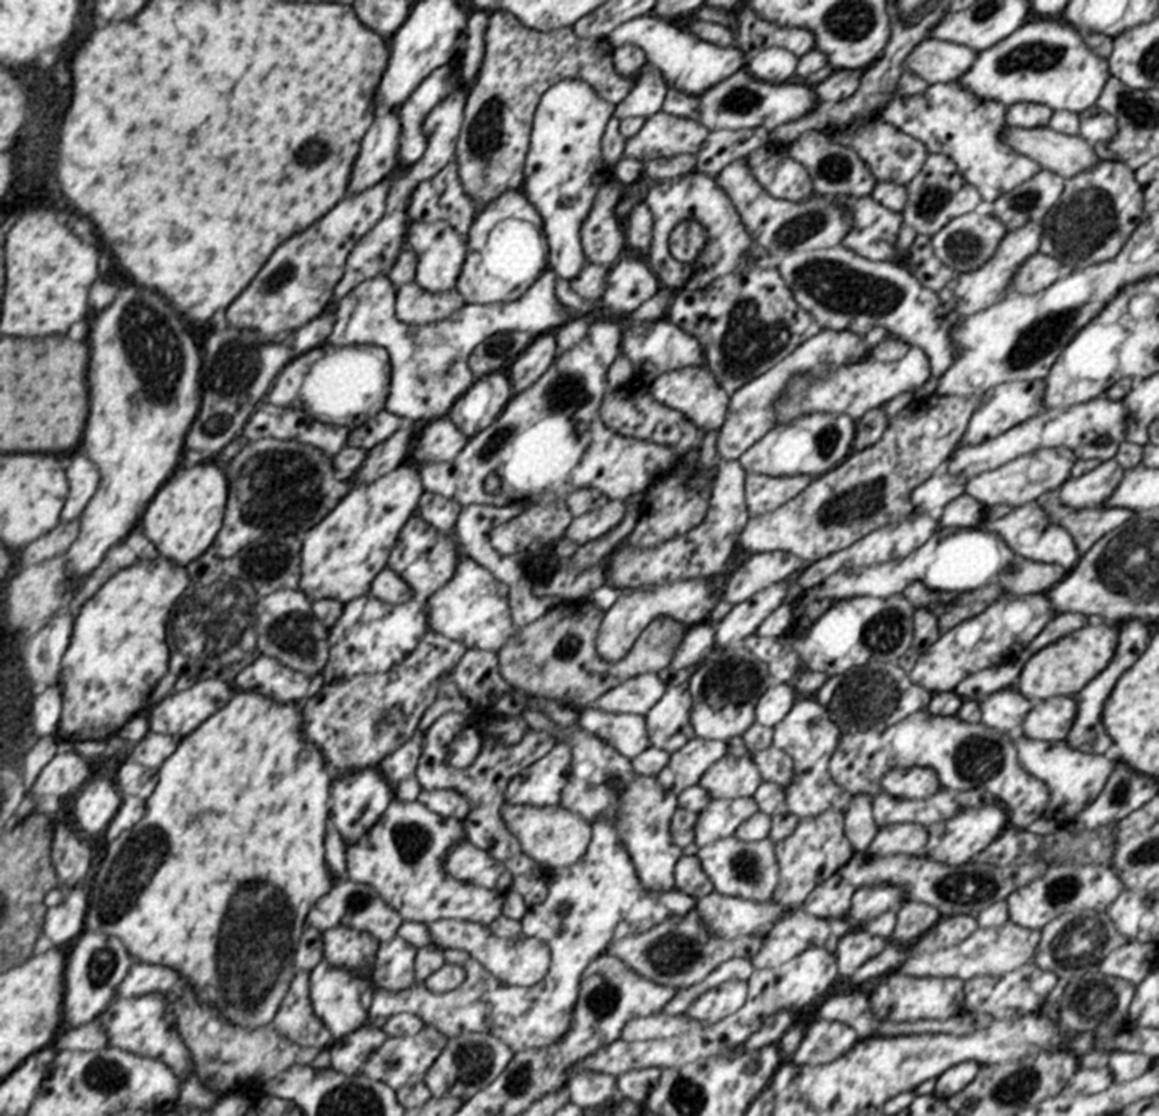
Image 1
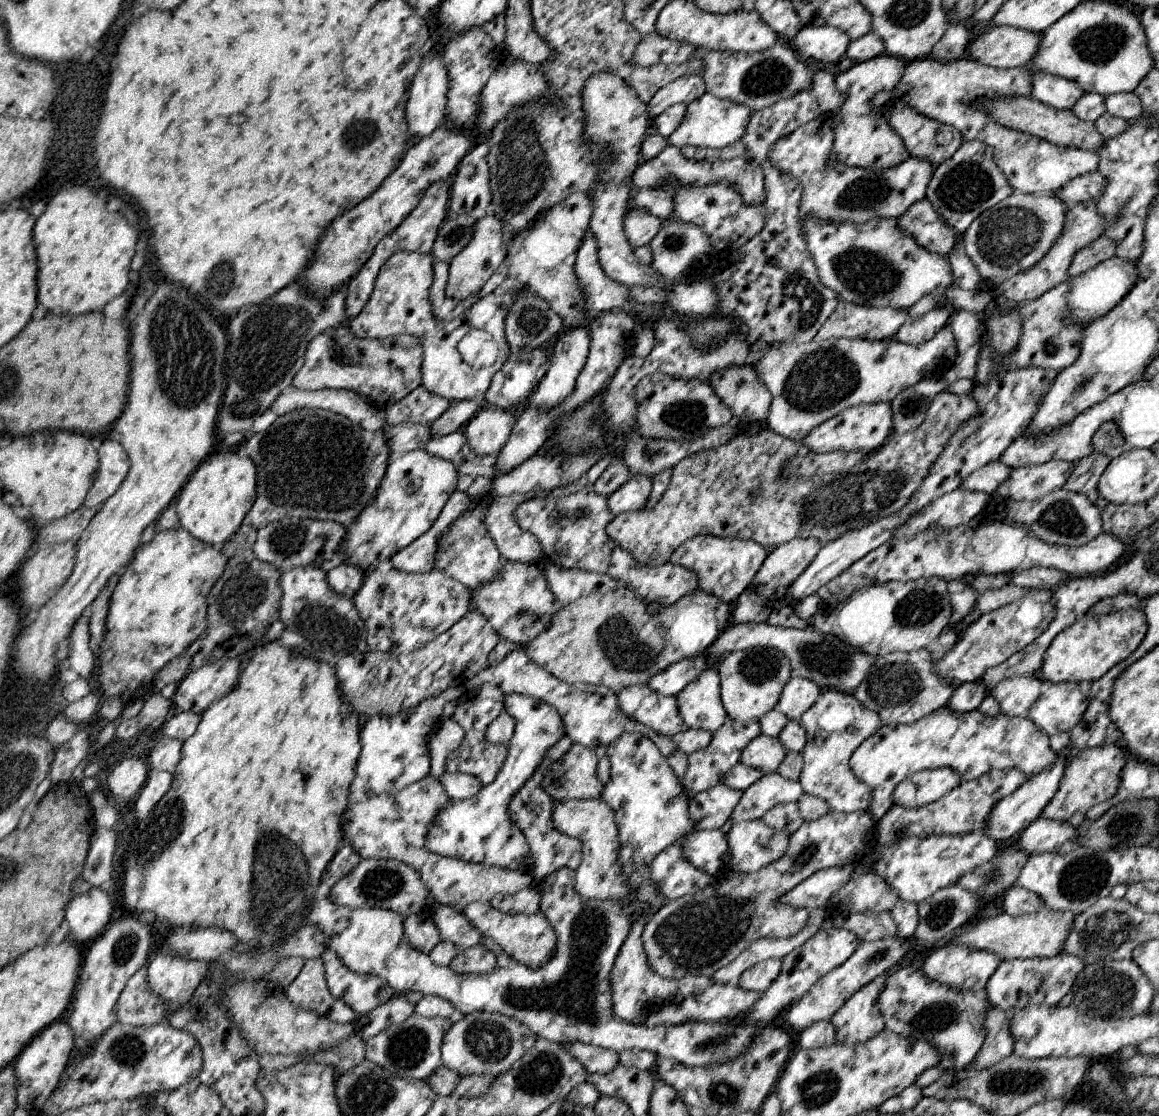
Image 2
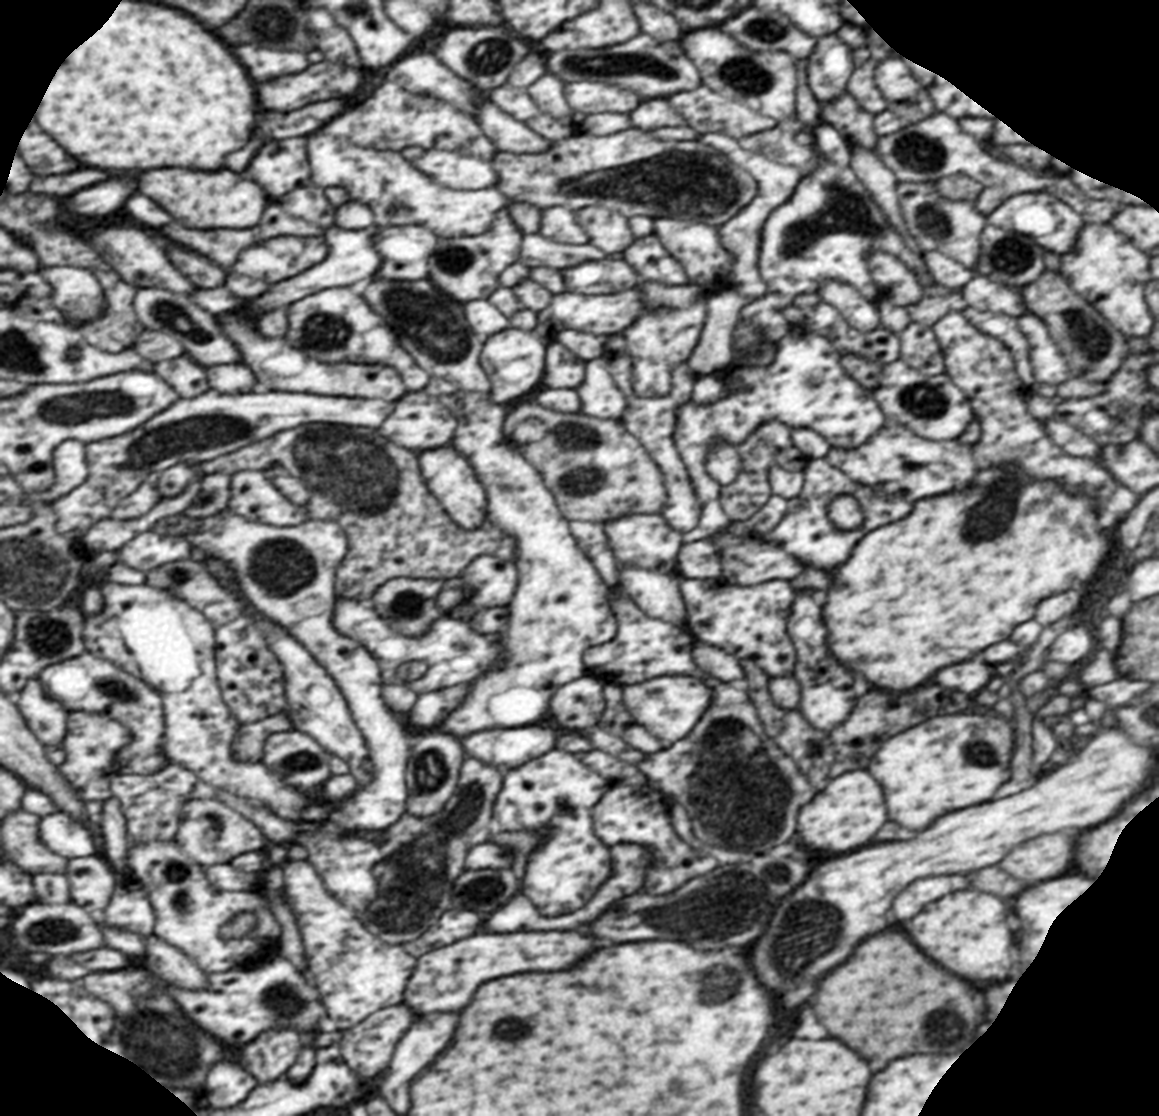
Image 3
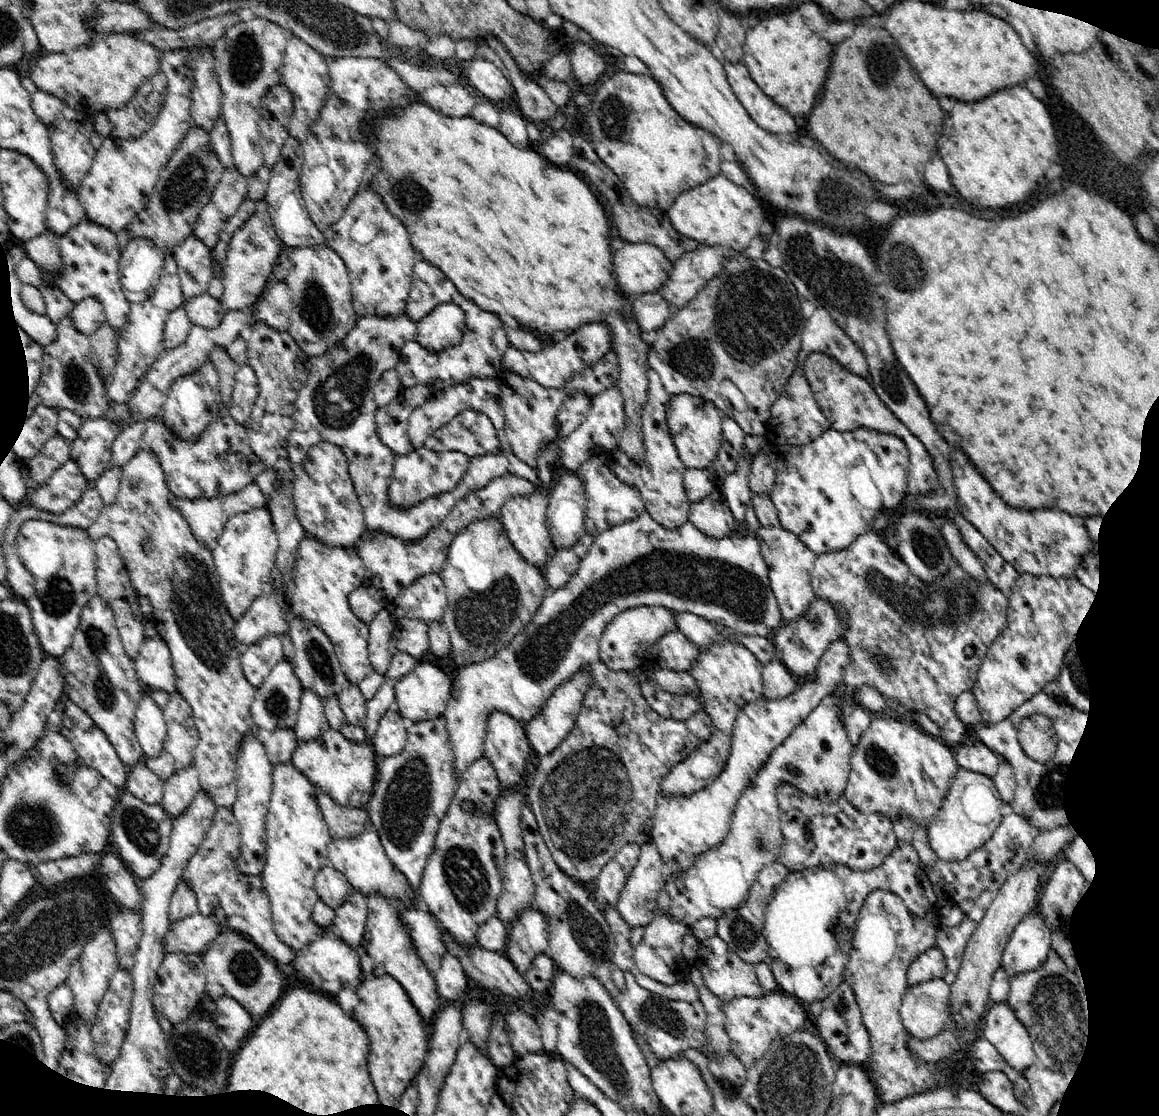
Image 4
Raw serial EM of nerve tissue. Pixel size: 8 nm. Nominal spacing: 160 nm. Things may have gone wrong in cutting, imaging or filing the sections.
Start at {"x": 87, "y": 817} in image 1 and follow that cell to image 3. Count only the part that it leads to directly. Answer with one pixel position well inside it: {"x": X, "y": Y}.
{"x": 1073, "y": 644}

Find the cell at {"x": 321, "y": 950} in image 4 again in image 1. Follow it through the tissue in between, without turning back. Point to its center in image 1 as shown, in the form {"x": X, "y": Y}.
{"x": 1051, "y": 719}

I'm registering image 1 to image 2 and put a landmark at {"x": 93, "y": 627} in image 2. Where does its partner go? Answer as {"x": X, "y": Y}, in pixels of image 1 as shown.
{"x": 64, "y": 650}

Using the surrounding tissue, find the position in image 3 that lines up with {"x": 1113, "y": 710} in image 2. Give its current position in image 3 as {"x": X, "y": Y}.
{"x": 231, "y": 126}

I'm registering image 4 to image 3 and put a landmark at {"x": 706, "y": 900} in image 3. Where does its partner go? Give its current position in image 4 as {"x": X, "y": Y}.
{"x": 853, "y": 317}

